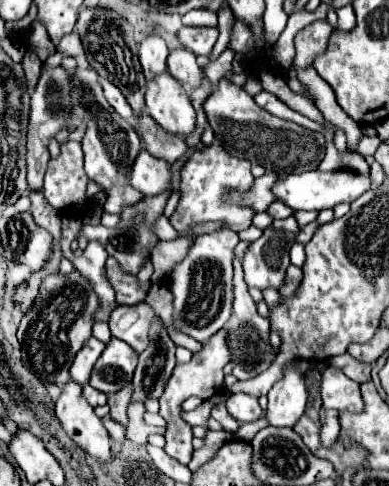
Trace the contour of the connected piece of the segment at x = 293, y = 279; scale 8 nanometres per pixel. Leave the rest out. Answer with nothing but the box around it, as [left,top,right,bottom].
[279,266,303,297]

